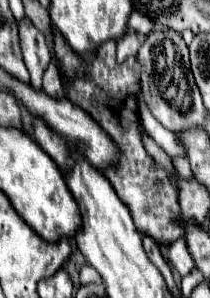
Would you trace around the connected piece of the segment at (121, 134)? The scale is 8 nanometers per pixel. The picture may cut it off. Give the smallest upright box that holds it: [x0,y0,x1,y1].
[51,25,185,245]

